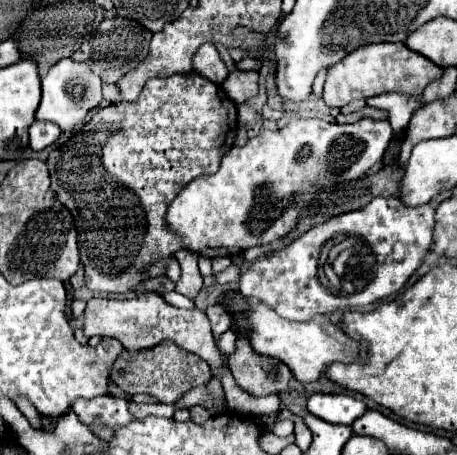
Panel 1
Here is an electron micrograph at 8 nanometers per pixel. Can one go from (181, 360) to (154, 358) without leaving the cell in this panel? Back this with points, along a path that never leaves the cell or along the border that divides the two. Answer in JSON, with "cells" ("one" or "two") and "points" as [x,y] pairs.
{"cells":"one","points":[[168,351]]}

